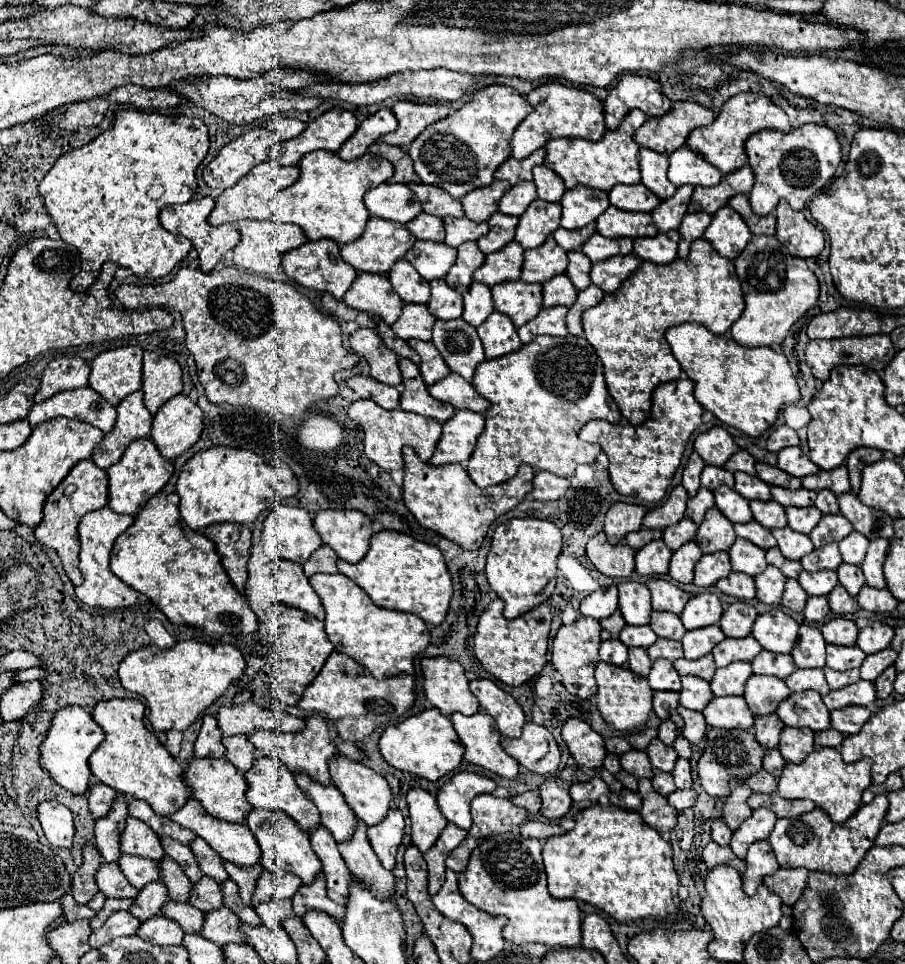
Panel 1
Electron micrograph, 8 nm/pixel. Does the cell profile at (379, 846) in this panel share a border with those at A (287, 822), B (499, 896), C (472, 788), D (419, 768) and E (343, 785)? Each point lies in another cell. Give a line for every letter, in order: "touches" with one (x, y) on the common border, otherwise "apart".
A: apart
B: apart
C: apart
D: apart
E: touches (381, 819)

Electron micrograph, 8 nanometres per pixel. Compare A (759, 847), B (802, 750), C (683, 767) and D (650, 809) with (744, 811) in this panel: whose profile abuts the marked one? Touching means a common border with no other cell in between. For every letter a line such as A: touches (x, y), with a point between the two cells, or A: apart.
A: apart
B: apart
C: apart
D: apart

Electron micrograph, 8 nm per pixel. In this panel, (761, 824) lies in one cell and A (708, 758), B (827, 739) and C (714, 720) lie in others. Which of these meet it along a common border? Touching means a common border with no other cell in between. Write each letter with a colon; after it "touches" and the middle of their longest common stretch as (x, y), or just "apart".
A: apart
B: apart
C: apart

